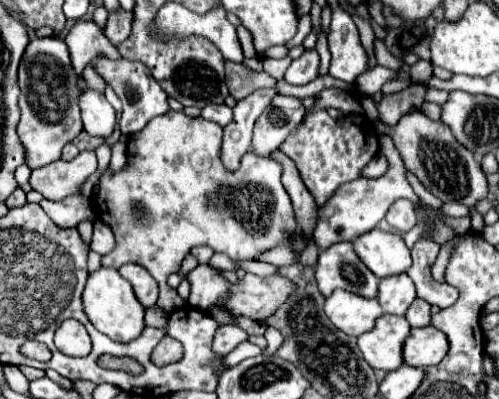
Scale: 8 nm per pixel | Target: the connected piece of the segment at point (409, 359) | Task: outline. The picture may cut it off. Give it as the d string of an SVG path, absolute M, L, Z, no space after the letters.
M434 325L412 327L404 345L404 361L412 367L438 365L448 353L446 335Z

